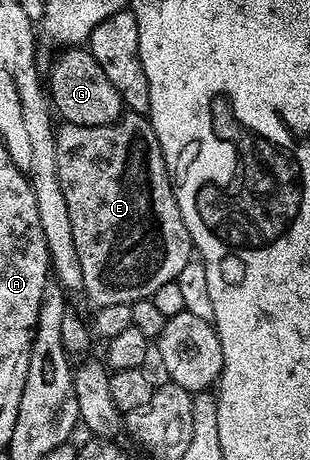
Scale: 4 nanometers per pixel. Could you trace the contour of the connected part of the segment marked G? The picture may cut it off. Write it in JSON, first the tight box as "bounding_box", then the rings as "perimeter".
{"bounding_box":[48,47,124,127],"perimeter":[[[66,47],[54,61],[48,77],[48,97],[53,108],[62,116],[61,120],[68,125],[83,125],[96,127],[97,125],[111,125],[124,112],[122,96],[116,87],[104,75],[100,63],[86,47]]]}

